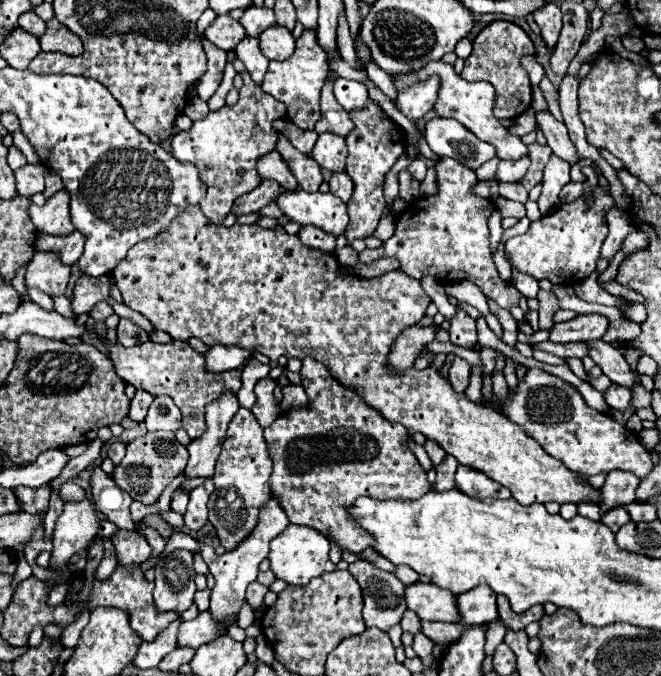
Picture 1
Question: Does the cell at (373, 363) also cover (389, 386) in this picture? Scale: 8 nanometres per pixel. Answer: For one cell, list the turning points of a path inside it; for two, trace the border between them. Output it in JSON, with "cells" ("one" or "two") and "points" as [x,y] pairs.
{"cells":"one","points":[[375,379]]}

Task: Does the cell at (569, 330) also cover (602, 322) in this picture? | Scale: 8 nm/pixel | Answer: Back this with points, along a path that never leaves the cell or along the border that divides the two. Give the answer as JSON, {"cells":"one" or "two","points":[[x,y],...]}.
{"cells":"one","points":[[570,334],[582,332],[586,329]]}

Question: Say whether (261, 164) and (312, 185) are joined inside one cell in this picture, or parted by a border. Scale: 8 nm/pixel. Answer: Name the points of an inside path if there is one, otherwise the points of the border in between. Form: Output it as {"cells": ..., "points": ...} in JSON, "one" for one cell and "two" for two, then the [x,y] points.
{"cells":"two","points":[[275,150],[280,153],[282,159],[288,164],[292,175],[296,177],[298,188]]}

